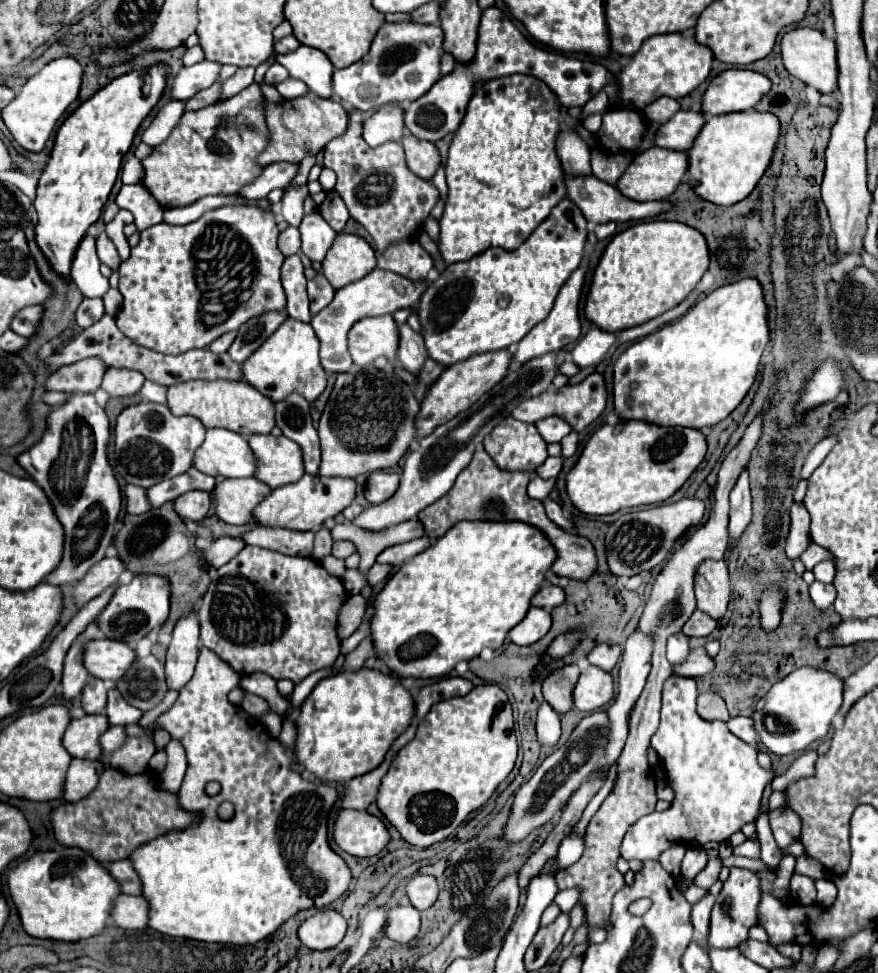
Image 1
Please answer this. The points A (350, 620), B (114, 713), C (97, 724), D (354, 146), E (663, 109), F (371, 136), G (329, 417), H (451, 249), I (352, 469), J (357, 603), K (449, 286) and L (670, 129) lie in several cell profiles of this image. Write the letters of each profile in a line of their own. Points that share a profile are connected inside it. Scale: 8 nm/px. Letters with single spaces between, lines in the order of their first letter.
A J
B
C
D
E
F
G I
H
K
L

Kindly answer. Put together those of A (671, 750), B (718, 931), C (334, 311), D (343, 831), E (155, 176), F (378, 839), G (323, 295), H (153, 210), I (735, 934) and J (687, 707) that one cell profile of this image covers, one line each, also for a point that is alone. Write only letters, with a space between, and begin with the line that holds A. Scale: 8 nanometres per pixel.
A J
B I
C
D F
E
G
H

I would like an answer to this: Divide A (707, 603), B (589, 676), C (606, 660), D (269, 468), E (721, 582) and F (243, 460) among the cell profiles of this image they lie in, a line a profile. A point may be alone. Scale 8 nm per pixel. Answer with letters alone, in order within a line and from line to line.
A E
B
C
D
F

